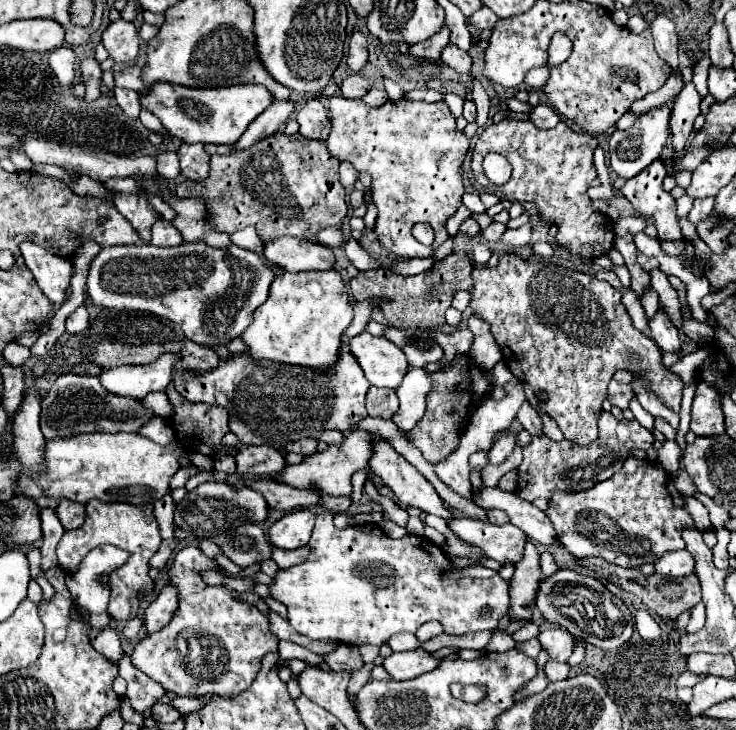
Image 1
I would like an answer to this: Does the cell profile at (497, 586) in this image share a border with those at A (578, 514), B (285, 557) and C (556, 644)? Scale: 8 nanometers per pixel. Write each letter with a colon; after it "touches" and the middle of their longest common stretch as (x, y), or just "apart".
A: apart
B: touches (298, 563)
C: apart

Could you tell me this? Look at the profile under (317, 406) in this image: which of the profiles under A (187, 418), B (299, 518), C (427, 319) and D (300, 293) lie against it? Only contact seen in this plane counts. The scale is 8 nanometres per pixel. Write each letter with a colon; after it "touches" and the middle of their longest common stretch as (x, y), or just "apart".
A: touches (195, 401)
B: apart
C: touches (372, 297)
D: touches (303, 366)

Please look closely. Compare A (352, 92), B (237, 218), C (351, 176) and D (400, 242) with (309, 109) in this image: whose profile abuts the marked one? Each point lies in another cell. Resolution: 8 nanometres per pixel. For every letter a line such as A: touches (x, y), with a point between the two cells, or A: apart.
A: apart
B: touches (310, 139)
C: apart
D: touches (329, 121)

